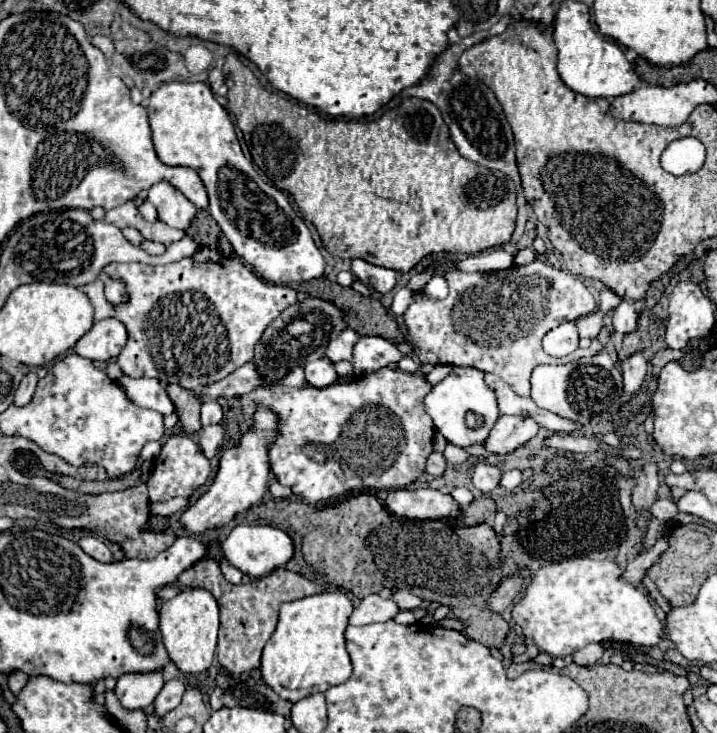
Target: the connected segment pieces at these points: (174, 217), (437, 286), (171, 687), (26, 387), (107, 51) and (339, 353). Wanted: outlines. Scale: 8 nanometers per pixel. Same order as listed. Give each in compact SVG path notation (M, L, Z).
M159 181L149 189L149 201L157 207L159 221L173 229L187 229L197 211L195 205L167 181Z
M433 277L427 287L425 287L425 295L427 297L433 297L433 299L443 299L447 295L447 283L443 277Z
M181 679L167 681L165 687L161 689L161 693L155 699L155 715L163 717L171 709L175 709L181 703L181 697L183 697L185 691L187 691L187 687L185 687L185 683Z
M27 373L25 379L21 381L17 393L15 393L15 405L29 405L31 403L31 397L35 393L35 387L37 387L37 375L35 373Z
M97 35L97 37L91 37L91 43L93 43L97 49L101 49L107 59L111 59L111 55L113 55L113 43L111 43L111 39Z
M343 329L343 333L339 333L339 337L335 341L331 341L325 357L331 361L331 363L337 363L341 359L349 359L351 361L351 351L353 351L353 345L355 341L359 339L359 335L353 331L353 329Z

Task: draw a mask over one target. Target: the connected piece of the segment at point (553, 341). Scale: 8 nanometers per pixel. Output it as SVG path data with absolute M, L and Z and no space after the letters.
M561 323L543 337L543 349L551 357L565 357L577 349L579 337L573 323Z

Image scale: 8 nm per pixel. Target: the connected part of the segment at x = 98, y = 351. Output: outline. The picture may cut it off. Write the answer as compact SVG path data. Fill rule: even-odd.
M119 319L95 321L75 345L75 353L91 361L109 361L117 357L127 343L127 329Z

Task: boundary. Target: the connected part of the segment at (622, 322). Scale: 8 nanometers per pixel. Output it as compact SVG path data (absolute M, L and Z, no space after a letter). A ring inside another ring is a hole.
M623 301L623 303L615 309L615 313L613 313L613 327L615 327L615 331L619 331L619 333L631 333L631 331L635 331L635 327L637 327L637 317L639 317L639 315L637 315L633 303Z

